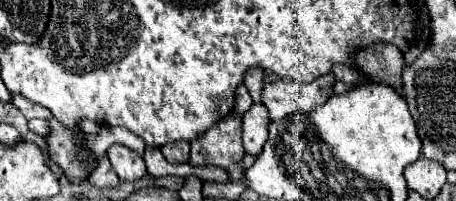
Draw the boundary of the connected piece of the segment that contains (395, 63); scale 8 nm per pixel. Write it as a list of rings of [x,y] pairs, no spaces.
[[[376,41],[376,45],[368,45],[356,55],[356,65],[368,73],[374,81],[382,81],[402,91],[402,69],[404,55],[396,45],[386,41]]]

